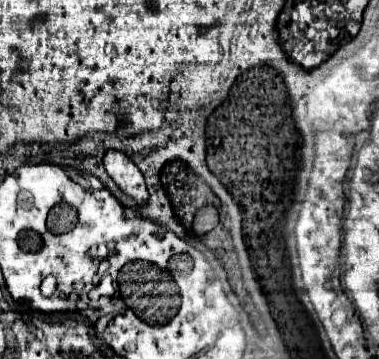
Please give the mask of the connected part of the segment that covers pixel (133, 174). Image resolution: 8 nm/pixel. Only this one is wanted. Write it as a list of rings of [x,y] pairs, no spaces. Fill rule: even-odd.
[[[108,150],[104,154],[104,166],[108,176],[120,186],[124,194],[132,196],[138,204],[144,204],[148,200],[148,190],[142,172],[138,172],[138,166],[124,152]]]

